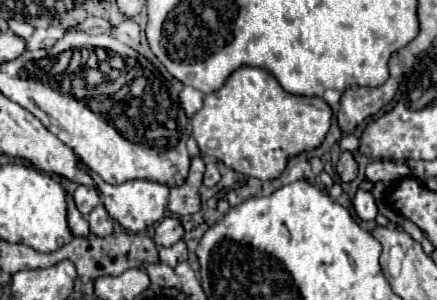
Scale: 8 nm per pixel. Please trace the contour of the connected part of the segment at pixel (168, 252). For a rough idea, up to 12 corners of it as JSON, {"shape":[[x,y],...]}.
{"shape":[[183,241],[163,247],[159,259],[175,267],[187,259]]}

